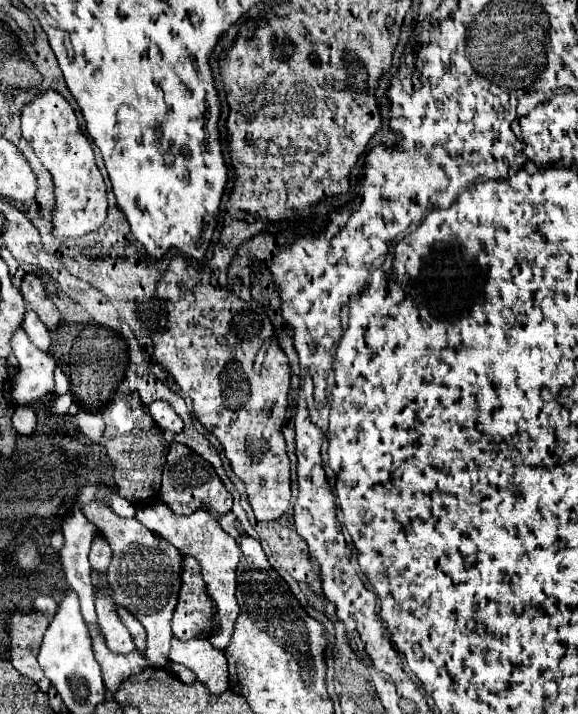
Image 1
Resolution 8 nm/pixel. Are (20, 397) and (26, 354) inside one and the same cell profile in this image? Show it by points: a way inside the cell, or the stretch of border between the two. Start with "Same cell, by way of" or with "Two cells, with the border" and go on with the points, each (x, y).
Same cell, by way of (38, 372)

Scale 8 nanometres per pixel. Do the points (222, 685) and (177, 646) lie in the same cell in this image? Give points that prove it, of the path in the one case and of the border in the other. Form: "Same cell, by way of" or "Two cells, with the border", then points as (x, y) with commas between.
Same cell, by way of (215, 687), (213, 680)

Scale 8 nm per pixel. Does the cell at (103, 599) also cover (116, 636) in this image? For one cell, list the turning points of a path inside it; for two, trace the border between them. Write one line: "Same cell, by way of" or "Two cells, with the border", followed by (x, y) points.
Same cell, by way of (115, 635)

